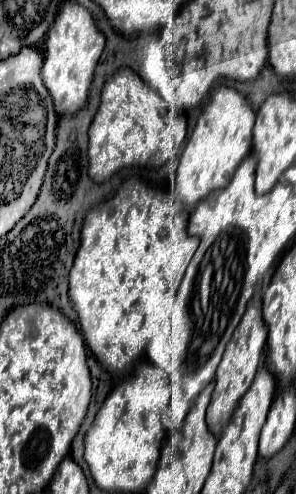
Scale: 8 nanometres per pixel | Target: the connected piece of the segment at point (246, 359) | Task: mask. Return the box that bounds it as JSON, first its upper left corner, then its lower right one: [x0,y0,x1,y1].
[207,288,267,436]

